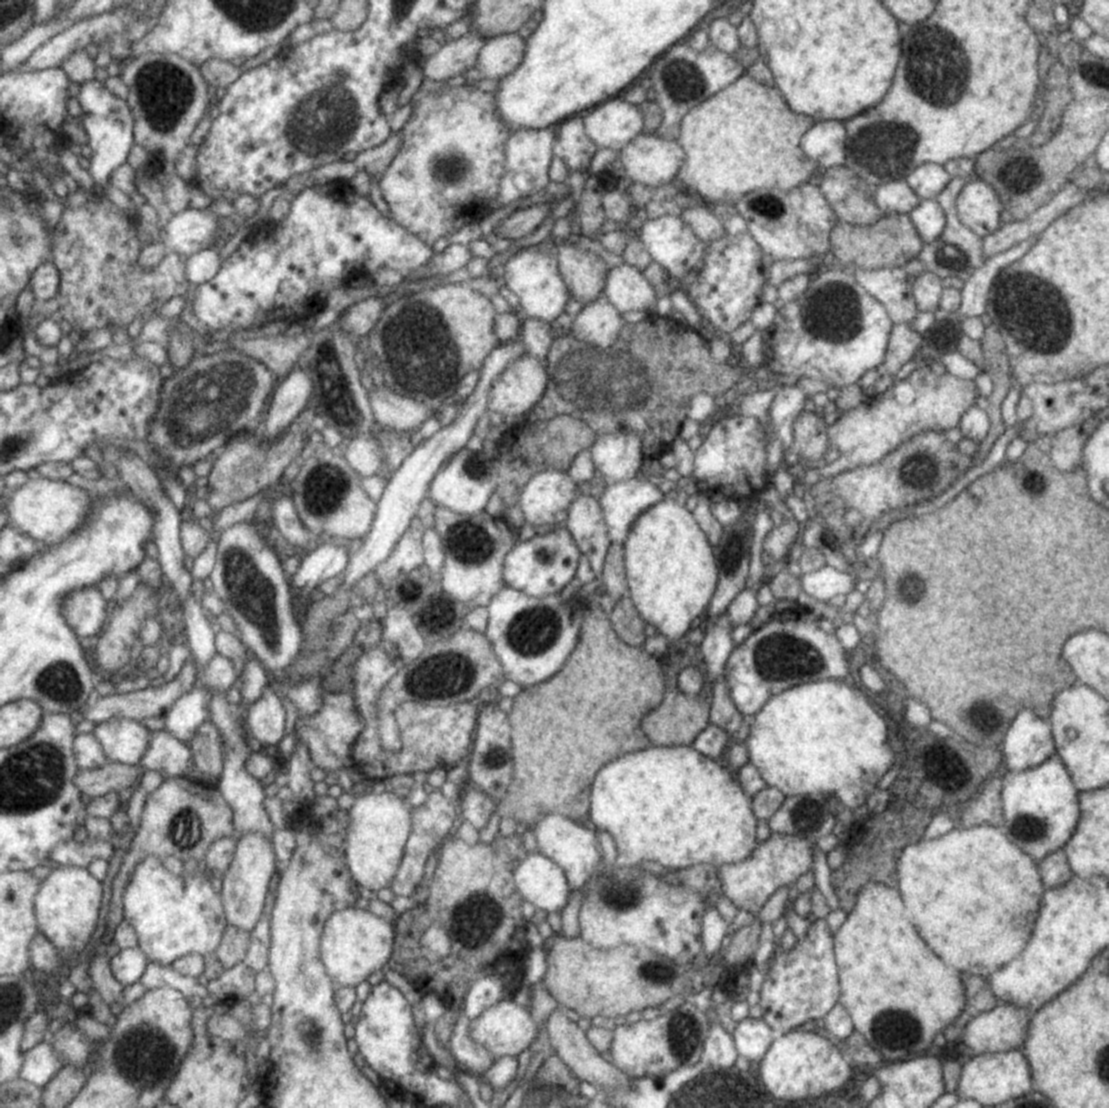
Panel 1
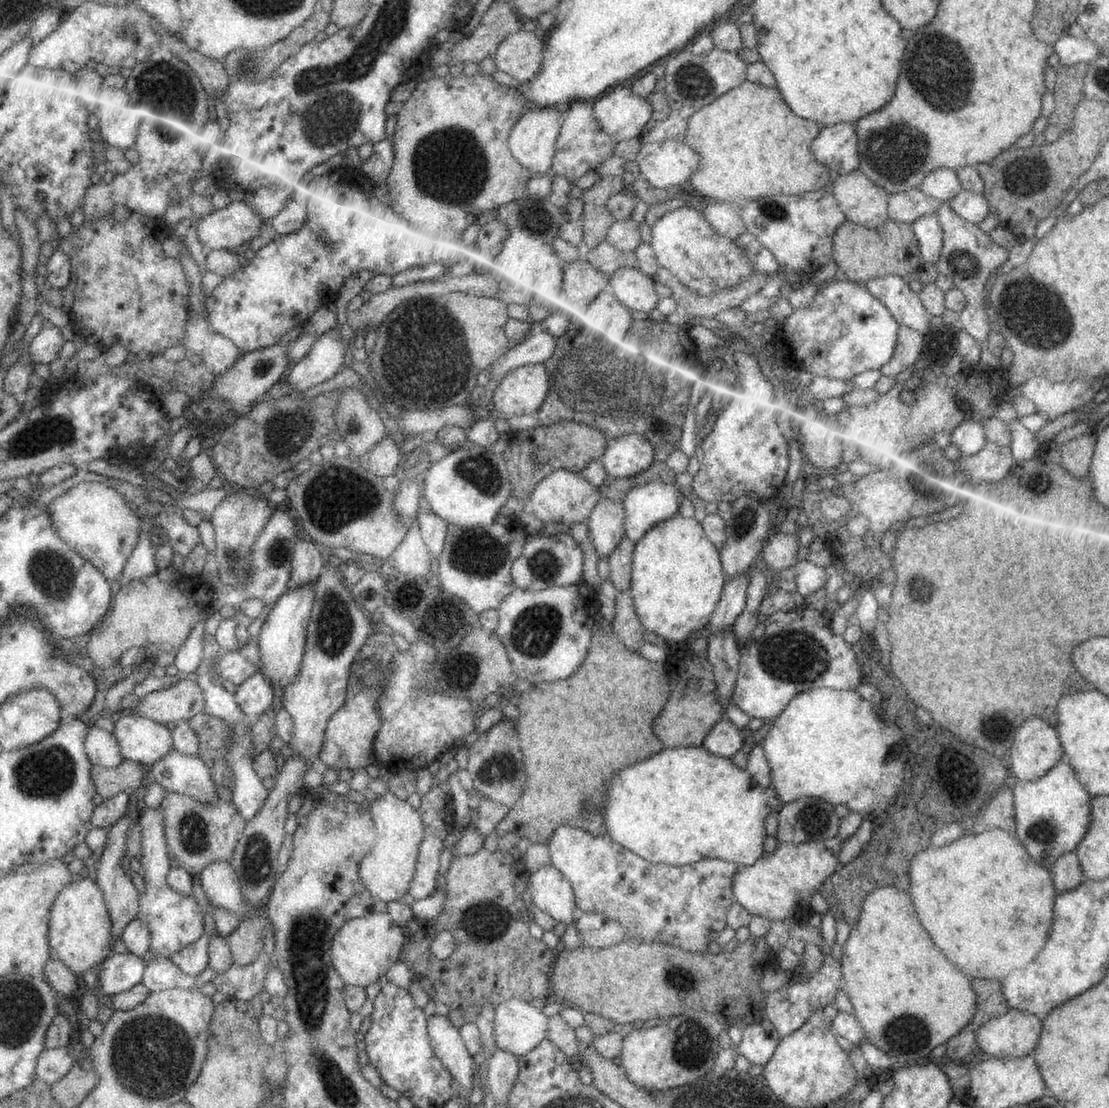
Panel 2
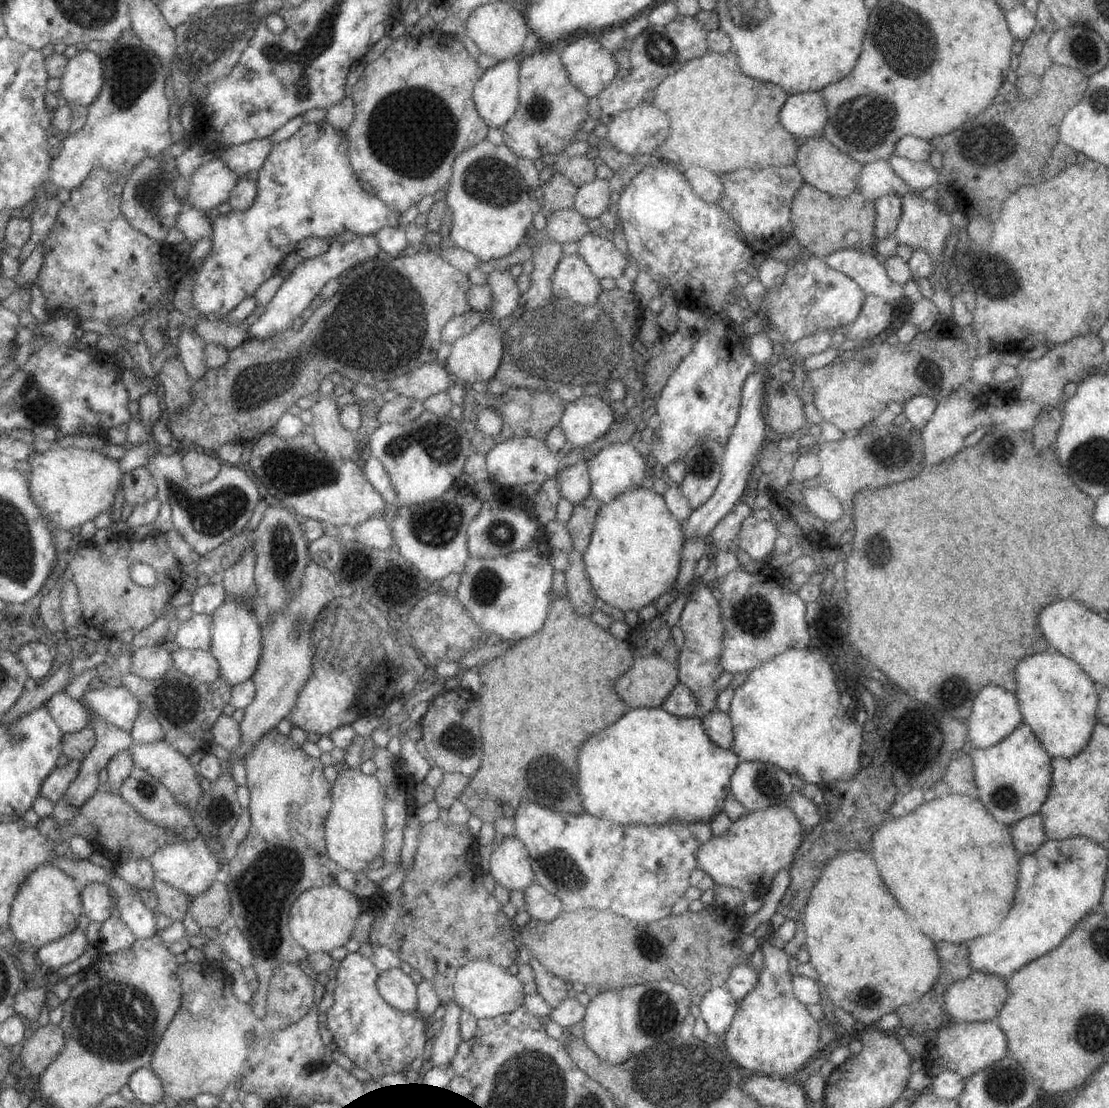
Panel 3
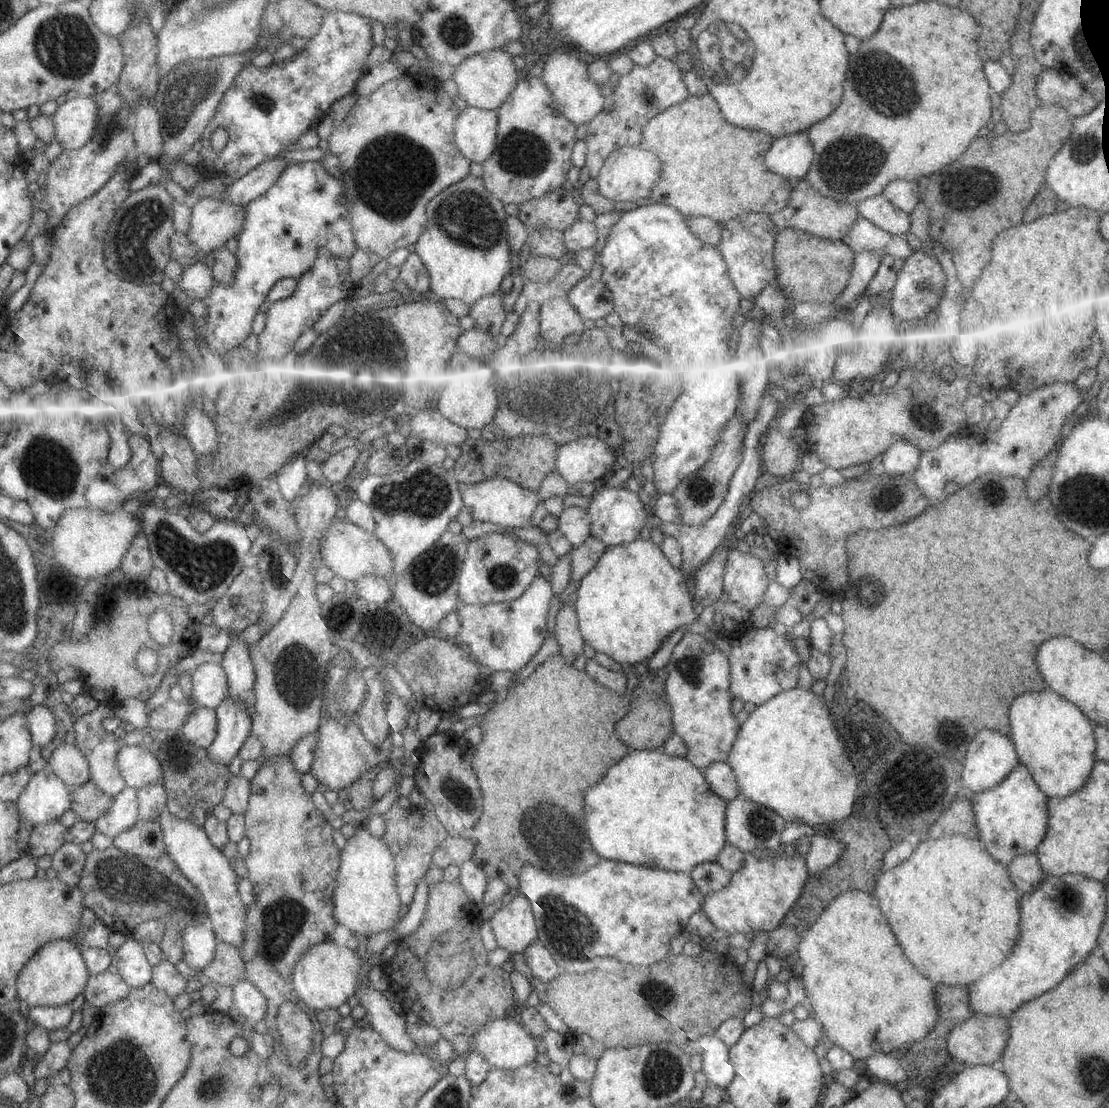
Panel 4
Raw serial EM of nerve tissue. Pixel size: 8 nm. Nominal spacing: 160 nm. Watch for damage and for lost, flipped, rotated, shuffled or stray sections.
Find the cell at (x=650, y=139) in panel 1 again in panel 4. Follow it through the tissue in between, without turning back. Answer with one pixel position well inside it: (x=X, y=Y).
(x=628, y=174)

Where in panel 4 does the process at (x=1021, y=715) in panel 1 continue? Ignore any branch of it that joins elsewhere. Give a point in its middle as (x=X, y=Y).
(x=991, y=756)

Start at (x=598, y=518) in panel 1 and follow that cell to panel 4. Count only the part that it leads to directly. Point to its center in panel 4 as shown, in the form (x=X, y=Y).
(x=574, y=524)

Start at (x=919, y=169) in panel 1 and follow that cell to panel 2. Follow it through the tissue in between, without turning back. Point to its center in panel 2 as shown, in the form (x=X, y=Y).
(x=943, y=185)

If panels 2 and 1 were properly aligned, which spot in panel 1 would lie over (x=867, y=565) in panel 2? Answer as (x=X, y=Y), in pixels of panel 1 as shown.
(x=864, y=564)

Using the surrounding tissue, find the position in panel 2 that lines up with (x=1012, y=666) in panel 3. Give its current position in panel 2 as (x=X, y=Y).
(x=1058, y=706)

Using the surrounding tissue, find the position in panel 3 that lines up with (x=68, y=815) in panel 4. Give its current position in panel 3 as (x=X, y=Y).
(x=69, y=758)

